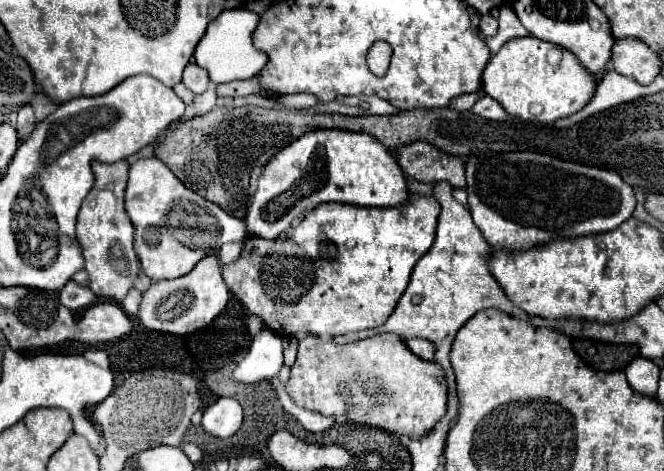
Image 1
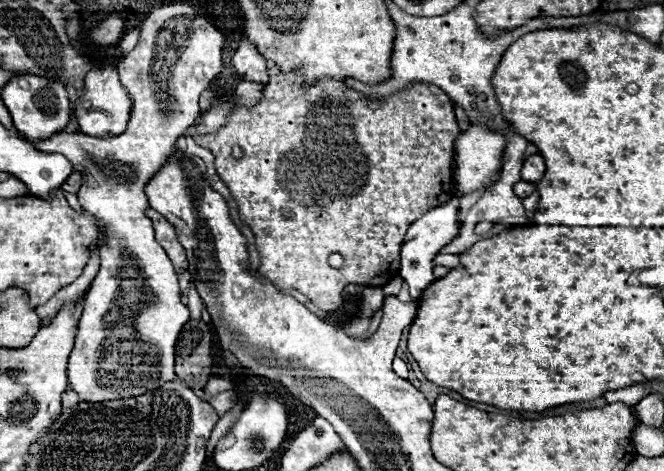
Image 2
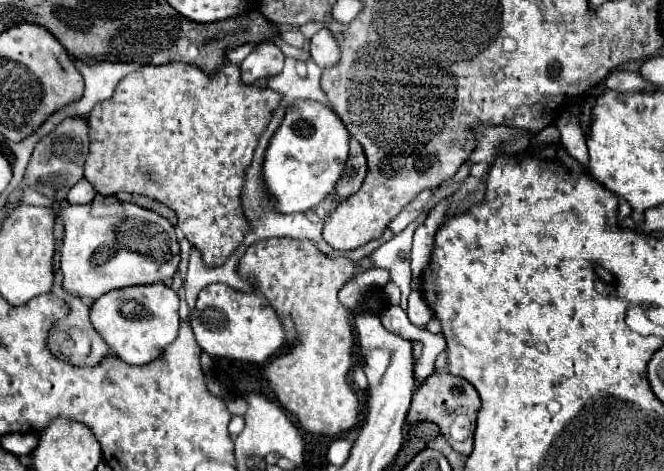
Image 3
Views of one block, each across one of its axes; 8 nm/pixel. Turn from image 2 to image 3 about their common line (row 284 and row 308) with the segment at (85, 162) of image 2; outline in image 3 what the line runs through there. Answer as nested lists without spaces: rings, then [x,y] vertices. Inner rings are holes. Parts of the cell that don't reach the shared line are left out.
[[[166,284],[112,290],[92,304],[90,322],[110,346],[114,356],[126,364],[144,366],[156,360],[178,336],[178,294]]]

